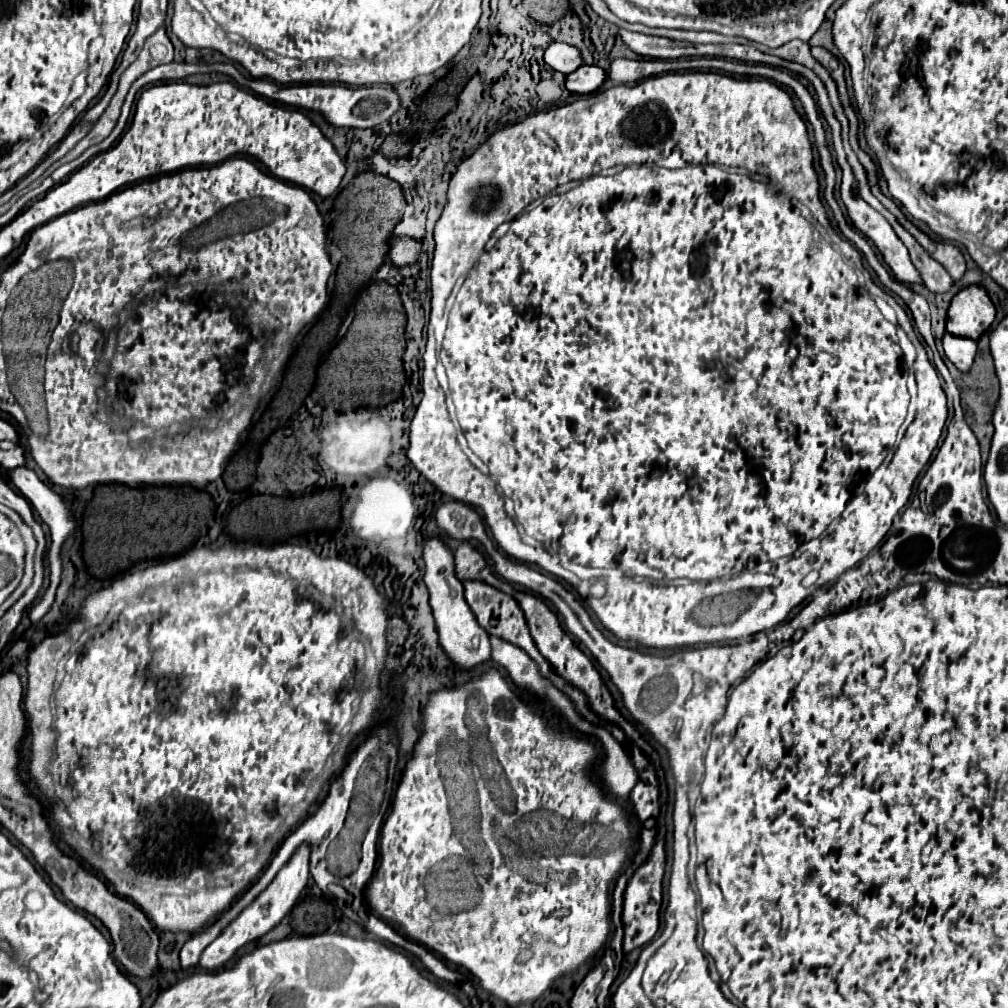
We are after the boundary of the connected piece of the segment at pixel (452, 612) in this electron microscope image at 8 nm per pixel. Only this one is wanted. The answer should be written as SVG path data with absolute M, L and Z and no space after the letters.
M438 536L426 538L426 544L424 544L424 584L430 594L430 606L434 612L440 646L446 650L450 660L466 670L474 668L480 662L490 660L488 632L476 622L476 616L472 614L472 610L468 608L464 600L462 582L456 578L456 572L454 572L454 552Z

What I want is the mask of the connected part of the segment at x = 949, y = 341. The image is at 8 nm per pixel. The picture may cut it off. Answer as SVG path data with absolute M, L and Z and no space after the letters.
M944 334L942 346L944 346L944 354L948 356L948 360L960 372L968 372L970 370L972 360L976 356L976 342L974 340L960 338L960 336L952 336L952 334Z

